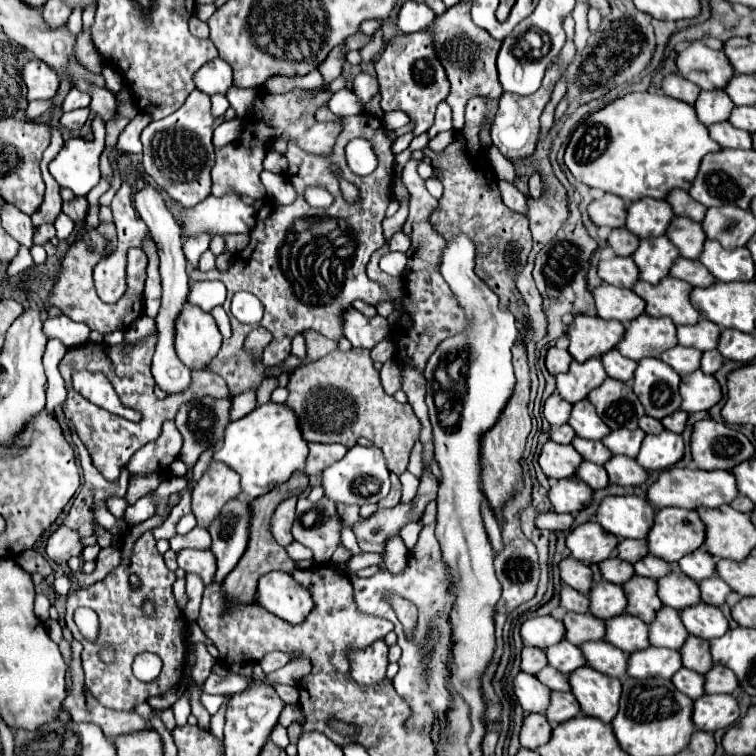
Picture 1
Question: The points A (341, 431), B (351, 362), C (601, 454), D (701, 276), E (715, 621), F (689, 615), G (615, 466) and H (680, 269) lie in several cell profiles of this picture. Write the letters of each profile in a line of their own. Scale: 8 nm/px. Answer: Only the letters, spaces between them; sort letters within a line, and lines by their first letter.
A B
C
D H
E F
G

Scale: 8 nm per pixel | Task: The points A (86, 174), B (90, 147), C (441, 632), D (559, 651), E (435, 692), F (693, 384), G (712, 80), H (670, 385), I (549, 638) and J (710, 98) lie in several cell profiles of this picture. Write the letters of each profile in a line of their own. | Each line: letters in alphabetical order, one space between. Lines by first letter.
A B
C E
D
F
G
H
I
J

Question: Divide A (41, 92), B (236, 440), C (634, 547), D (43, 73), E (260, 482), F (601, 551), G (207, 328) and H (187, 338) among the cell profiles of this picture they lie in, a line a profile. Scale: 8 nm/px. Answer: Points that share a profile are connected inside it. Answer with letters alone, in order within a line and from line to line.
A D
B E
C
F
G H

